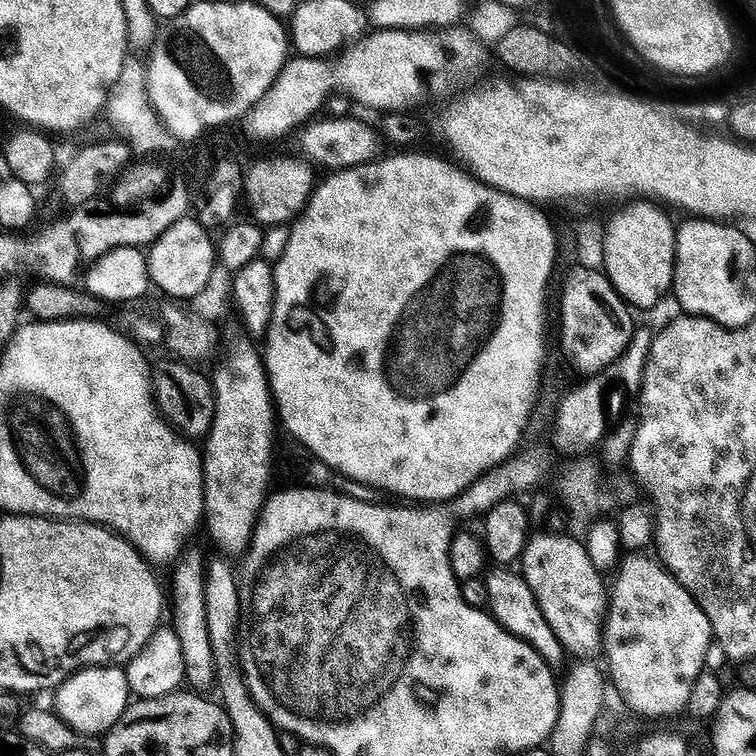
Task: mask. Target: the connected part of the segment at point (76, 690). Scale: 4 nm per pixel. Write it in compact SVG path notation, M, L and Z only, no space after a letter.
M120 666L107 668L84 668L65 680L54 692L56 705L54 711L70 727L85 738L103 737L116 725L118 718L128 709L130 693L127 686L127 674Z

